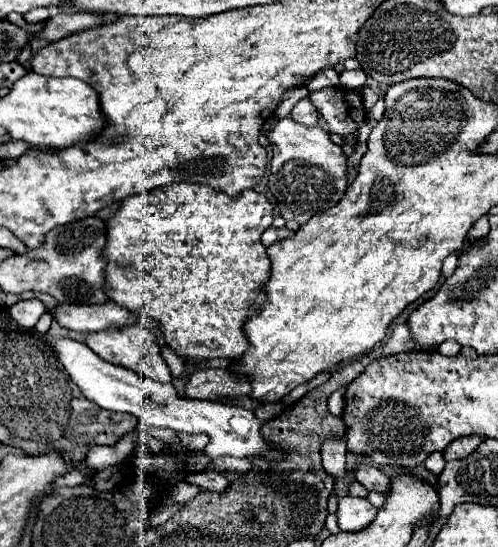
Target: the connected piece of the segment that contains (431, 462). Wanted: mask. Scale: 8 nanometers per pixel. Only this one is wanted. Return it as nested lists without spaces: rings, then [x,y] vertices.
[[[434,452],[432,456],[428,456],[428,460],[424,462],[424,466],[426,466],[430,472],[440,474],[440,472],[444,470],[444,466],[446,466],[446,462],[444,462],[444,454],[442,454],[442,452]]]

